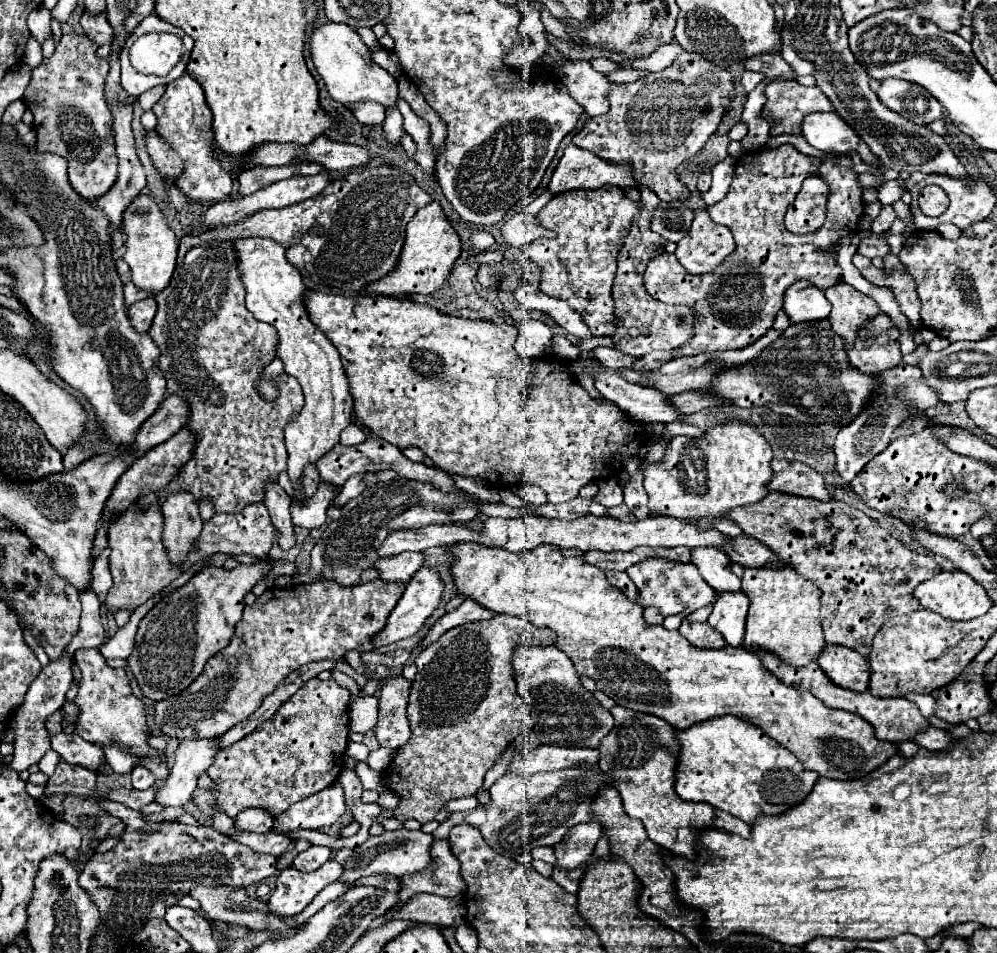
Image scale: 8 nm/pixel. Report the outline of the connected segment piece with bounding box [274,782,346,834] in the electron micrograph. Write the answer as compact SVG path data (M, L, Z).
M336 782L334 786L292 804L286 812L276 816L274 830L282 834L292 830L318 830L336 824L344 812L344 790L342 784Z

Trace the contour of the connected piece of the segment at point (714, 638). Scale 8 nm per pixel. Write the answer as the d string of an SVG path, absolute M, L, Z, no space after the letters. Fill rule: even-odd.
M684 620L678 630L696 648L722 648L722 646L726 646L722 634L716 632L714 628L710 628L708 622L700 624L700 622L688 622L688 620Z

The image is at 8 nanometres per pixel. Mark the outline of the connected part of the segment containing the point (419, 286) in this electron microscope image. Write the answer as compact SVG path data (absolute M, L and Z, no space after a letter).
M432 200L418 214L408 222L406 228L406 242L402 256L398 260L398 268L388 274L386 278L378 280L378 284L366 286L366 292L376 292L382 296L408 296L408 294L432 294L440 290L450 280L450 272L458 262L462 252L462 242L456 230L450 226L442 206Z

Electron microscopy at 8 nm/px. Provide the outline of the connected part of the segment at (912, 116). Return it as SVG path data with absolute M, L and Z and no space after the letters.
M900 78L882 80L876 96L886 108L902 114L916 124L926 126L942 116L942 104L934 96L930 96L930 92Z

